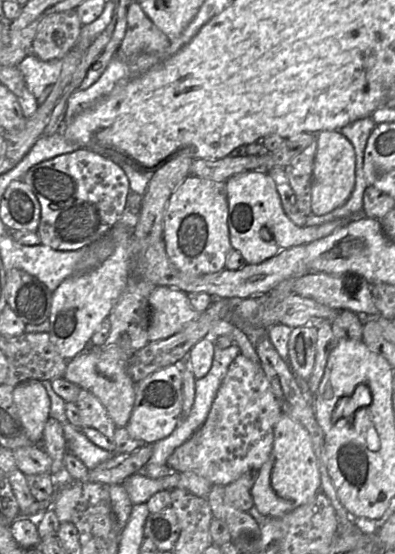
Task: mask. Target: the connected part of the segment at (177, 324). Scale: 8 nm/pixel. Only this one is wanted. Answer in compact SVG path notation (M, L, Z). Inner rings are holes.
M157 286L150 294L149 305L149 342L179 333L199 315L191 307L187 293L178 288Z

